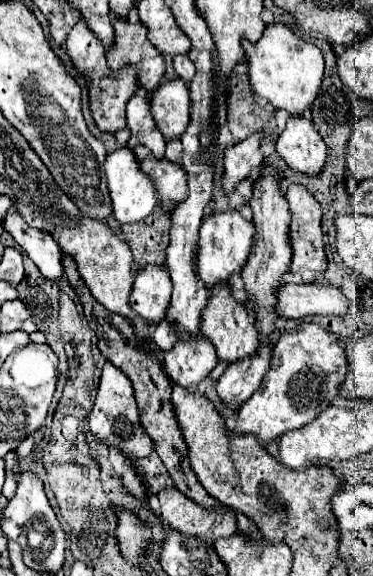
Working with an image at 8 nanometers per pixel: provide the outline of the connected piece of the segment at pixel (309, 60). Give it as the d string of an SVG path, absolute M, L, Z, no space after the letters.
M286 23L266 25L258 43L242 43L250 65L250 83L256 95L266 97L276 109L286 109L290 115L302 115L318 93L324 75L322 51L310 41L300 39Z

